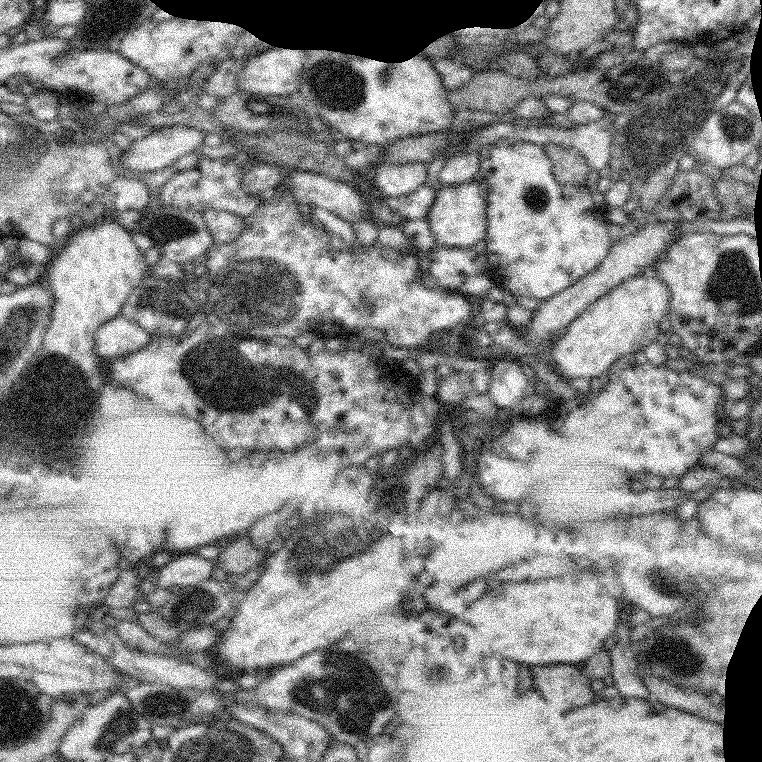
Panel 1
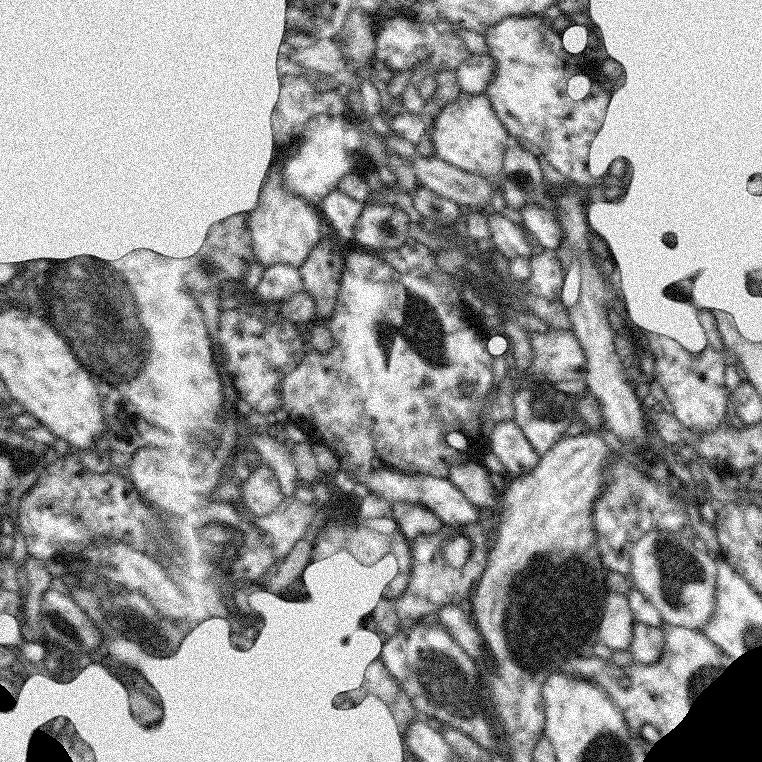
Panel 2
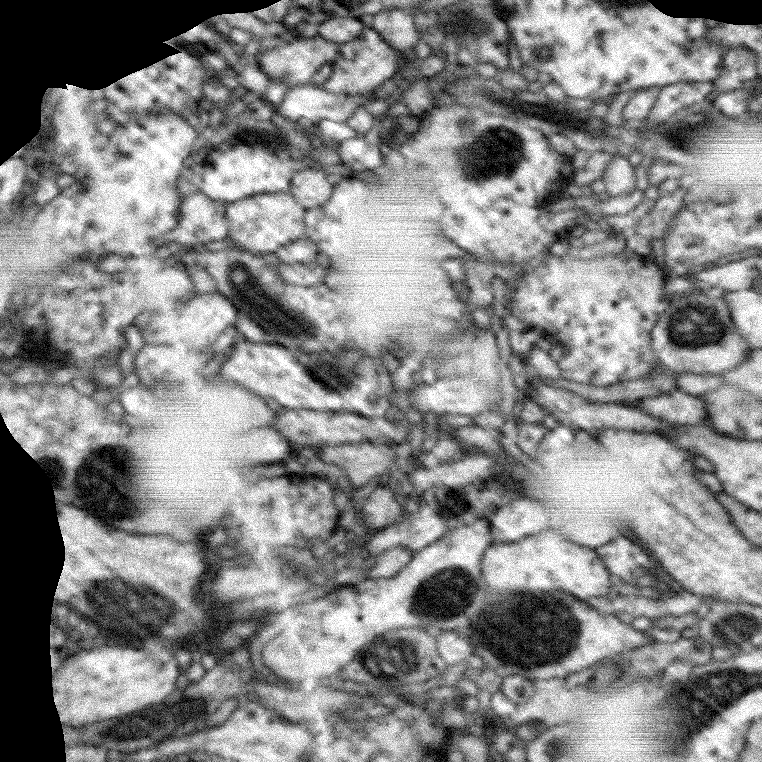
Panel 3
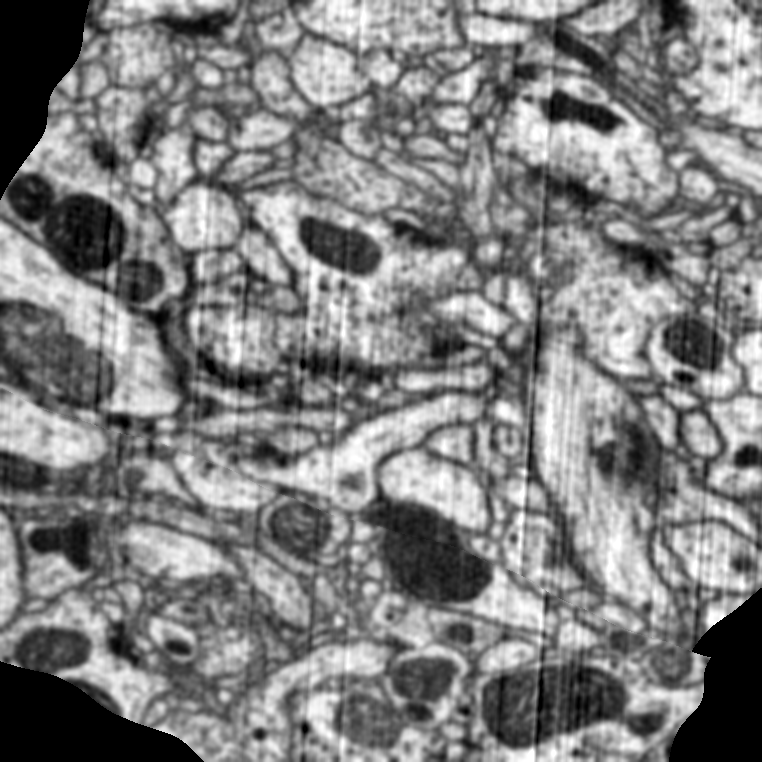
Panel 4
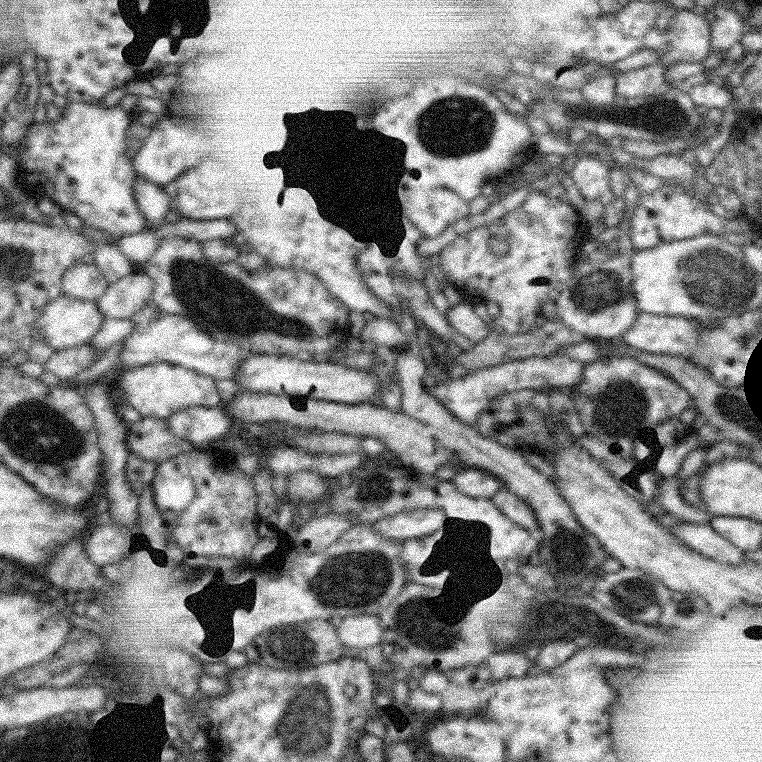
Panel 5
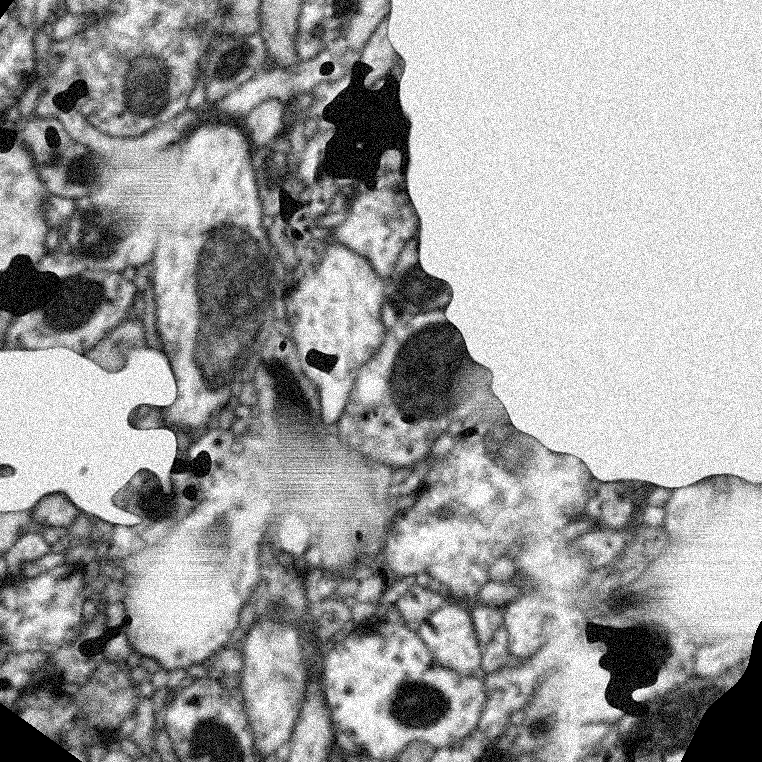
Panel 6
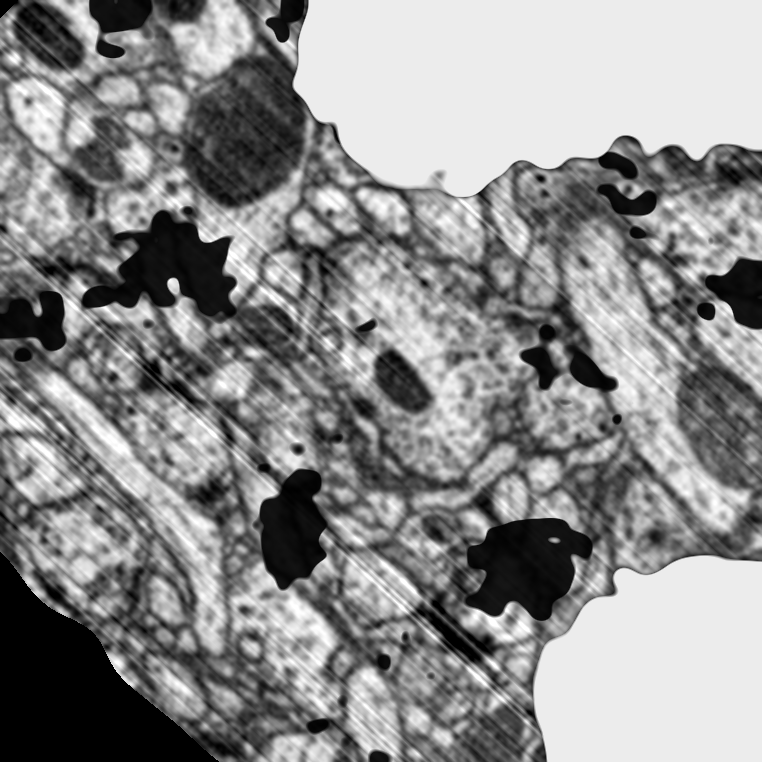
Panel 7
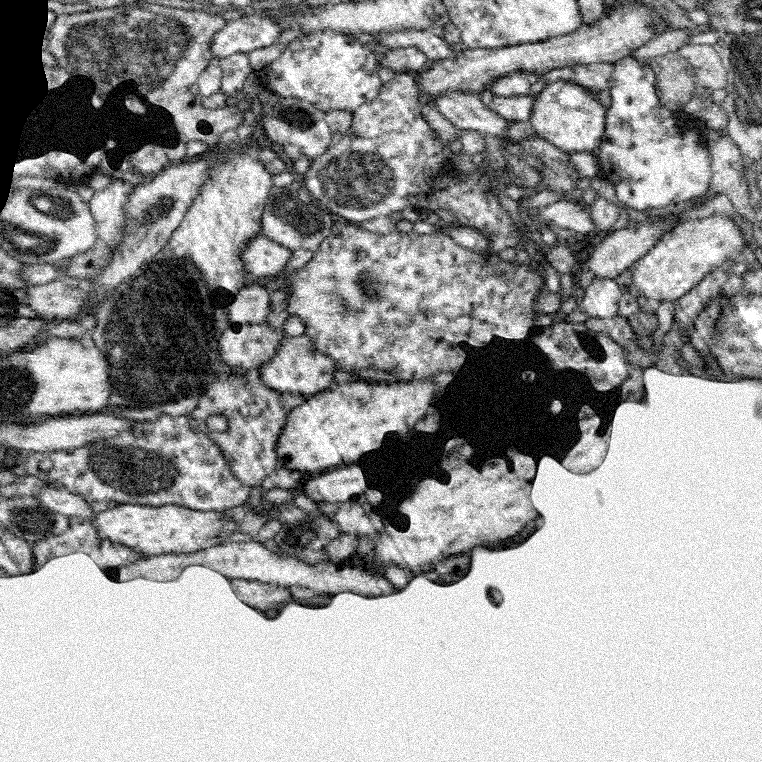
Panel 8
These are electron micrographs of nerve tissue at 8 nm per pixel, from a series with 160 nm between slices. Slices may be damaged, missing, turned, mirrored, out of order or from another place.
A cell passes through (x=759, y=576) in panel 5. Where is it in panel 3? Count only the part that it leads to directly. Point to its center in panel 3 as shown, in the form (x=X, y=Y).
(x=650, y=480)

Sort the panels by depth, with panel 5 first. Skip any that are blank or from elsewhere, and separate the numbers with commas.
5, 3, 4, 2, 7, 8, 1, 6

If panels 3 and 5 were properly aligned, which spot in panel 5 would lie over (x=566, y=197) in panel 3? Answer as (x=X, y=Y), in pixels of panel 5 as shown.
(x=535, y=172)

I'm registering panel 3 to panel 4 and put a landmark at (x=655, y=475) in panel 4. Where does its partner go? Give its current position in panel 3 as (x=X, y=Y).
(x=732, y=462)

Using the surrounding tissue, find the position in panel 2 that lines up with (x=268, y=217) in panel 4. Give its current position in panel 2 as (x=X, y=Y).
(x=347, y=272)

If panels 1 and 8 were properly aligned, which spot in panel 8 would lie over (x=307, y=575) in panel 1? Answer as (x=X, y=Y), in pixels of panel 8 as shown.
(x=427, y=502)

